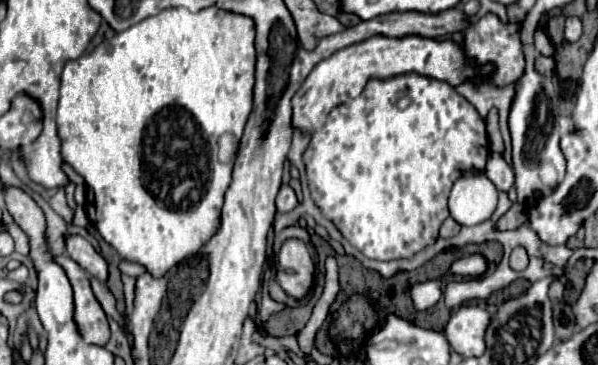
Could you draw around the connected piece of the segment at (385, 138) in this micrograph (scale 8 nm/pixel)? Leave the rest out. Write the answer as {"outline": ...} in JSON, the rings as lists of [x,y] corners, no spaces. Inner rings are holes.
{"outline":[[[409,72],[387,80],[371,78],[355,100],[333,108],[325,126],[313,132],[303,160],[313,202],[339,228],[343,238],[367,258],[393,260],[409,258],[437,240],[437,230],[449,216],[447,200],[455,180],[477,166],[483,170],[487,156],[485,120],[477,114],[473,104],[459,96],[451,84]],[[405,88],[413,104],[405,110],[397,110],[397,92]]]}

